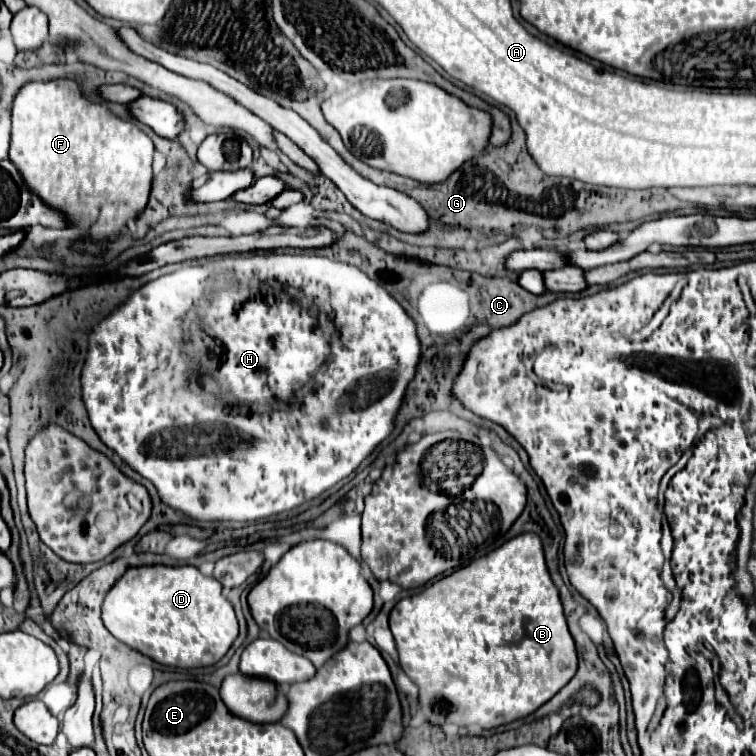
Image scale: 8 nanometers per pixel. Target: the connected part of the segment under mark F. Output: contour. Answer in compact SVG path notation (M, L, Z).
M57 78L57 80L45 80L45 82L27 82L15 96L15 102L13 102L13 128L11 128L11 150L9 150L9 158L11 162L17 166L17 170L21 172L21 176L25 176L25 184L37 194L43 198L43 202L47 202L49 206L53 208L59 208L67 214L71 226L75 228L83 228L83 230L91 230L91 240L83 240L83 242L77 242L75 248L77 250L89 250L89 252L99 252L107 240L111 240L113 236L117 236L121 232L121 228L131 220L135 218L147 204L147 198L149 198L149 190L151 190L151 178L153 178L153 172L151 172L151 158L153 158L153 142L151 138L141 130L137 128L135 122L131 120L121 120L119 116L115 116L111 110L107 110L105 102L93 102L89 100L83 90L79 88L79 84L75 80L65 80L65 78Z

